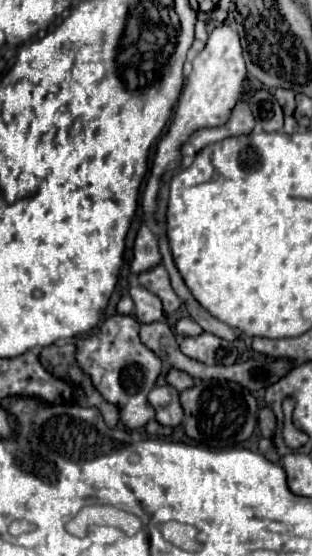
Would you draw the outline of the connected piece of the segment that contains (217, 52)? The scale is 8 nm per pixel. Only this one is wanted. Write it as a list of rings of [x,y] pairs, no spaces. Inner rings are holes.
[[[225,23],[217,25],[211,31],[205,49],[193,61],[193,71],[187,77],[187,83],[185,83],[185,87],[181,91],[179,105],[177,105],[175,117],[171,121],[171,127],[169,127],[167,135],[159,141],[155,157],[153,157],[151,175],[147,179],[147,185],[145,185],[145,191],[143,191],[143,197],[141,197],[141,207],[143,207],[145,219],[151,225],[157,223],[155,213],[159,209],[159,191],[161,191],[161,187],[165,183],[163,177],[165,177],[167,171],[173,171],[173,169],[179,167],[183,143],[199,129],[219,127],[219,125],[227,123],[227,119],[231,117],[233,107],[237,105],[237,101],[241,97],[245,77],[247,77],[247,69],[245,69],[245,61],[243,61],[239,35]]]

